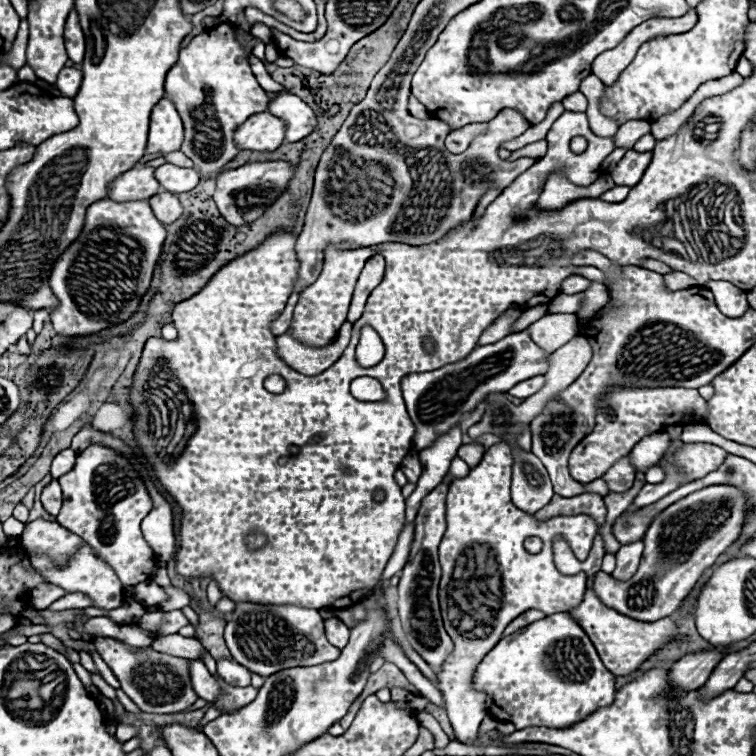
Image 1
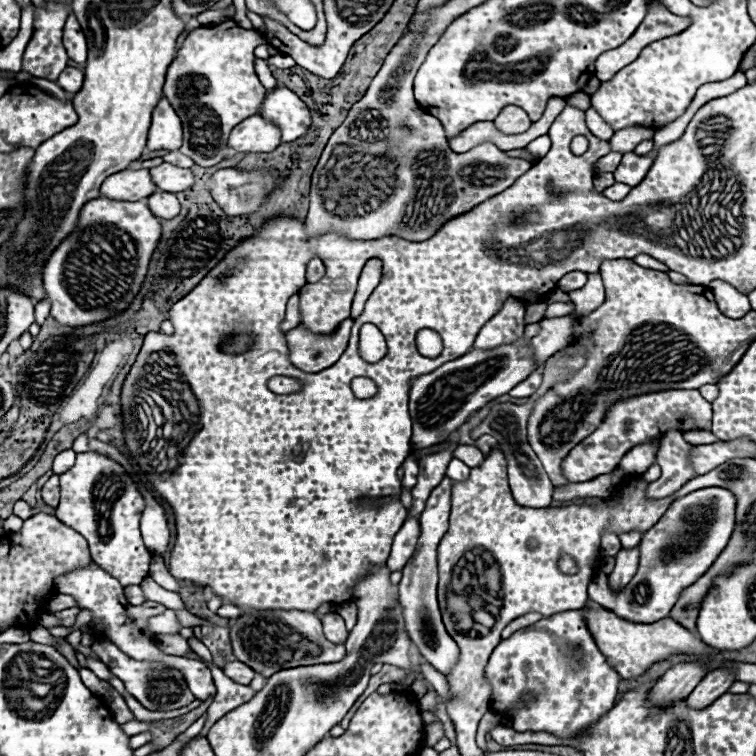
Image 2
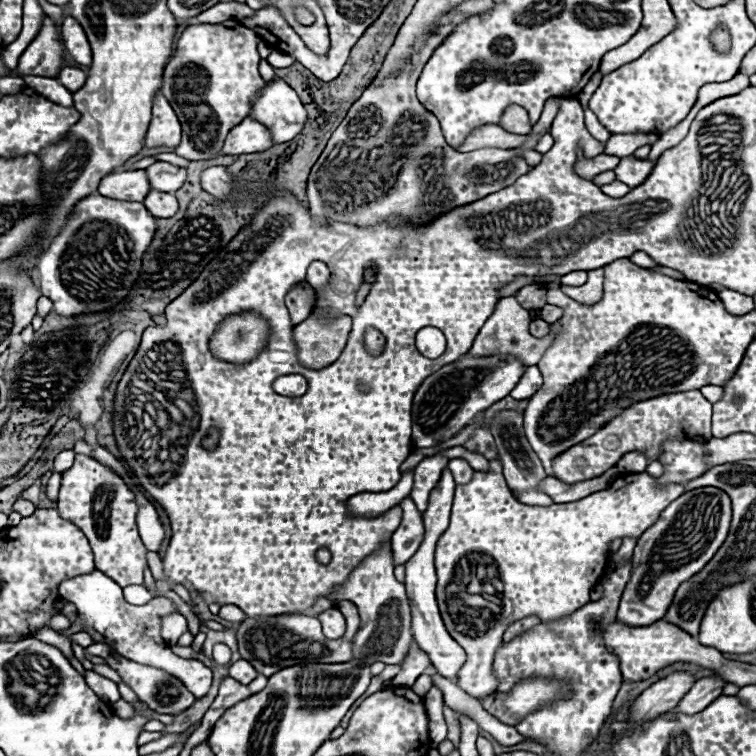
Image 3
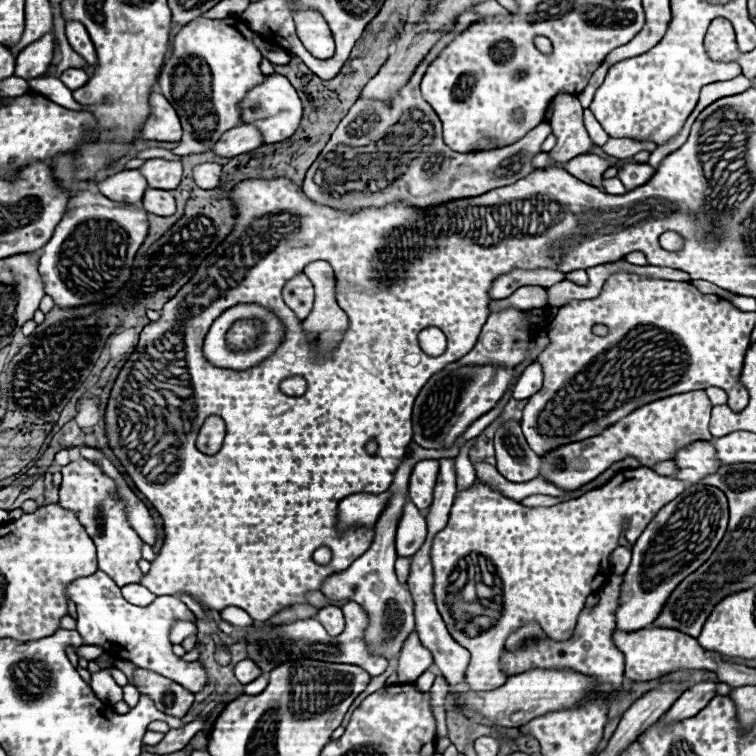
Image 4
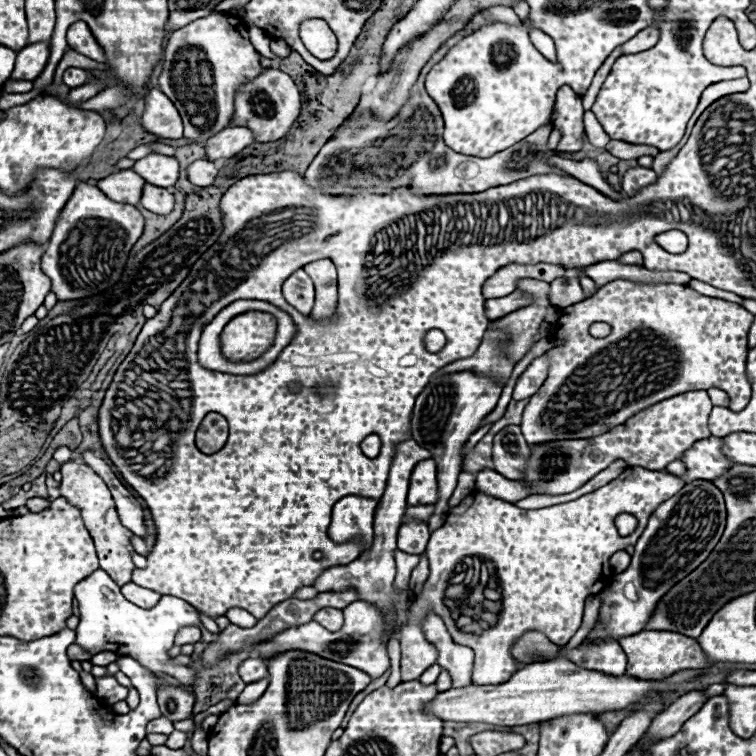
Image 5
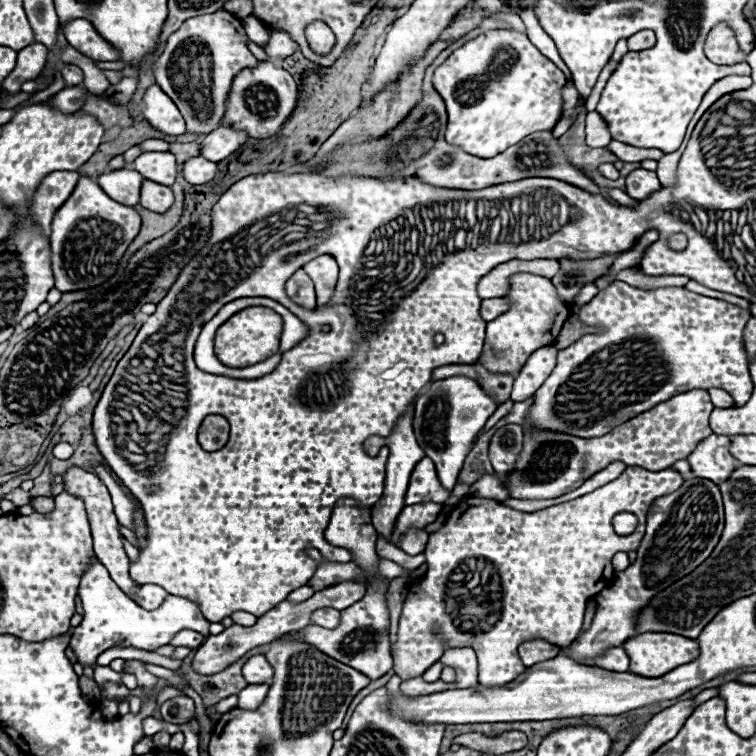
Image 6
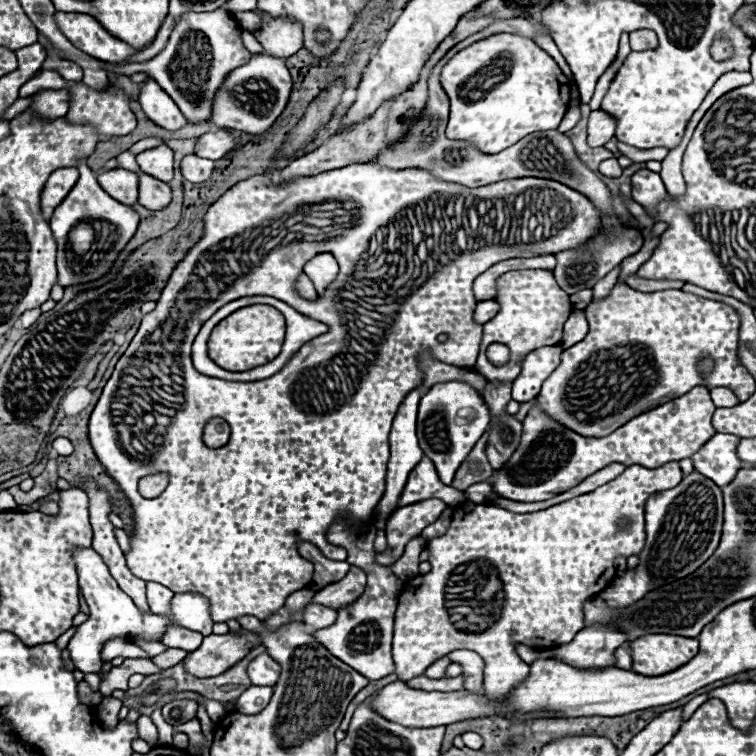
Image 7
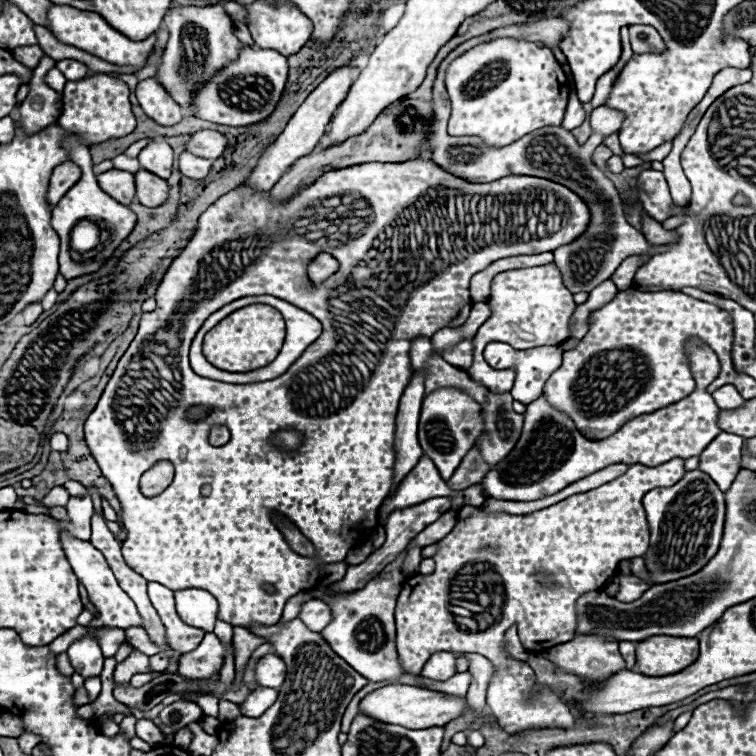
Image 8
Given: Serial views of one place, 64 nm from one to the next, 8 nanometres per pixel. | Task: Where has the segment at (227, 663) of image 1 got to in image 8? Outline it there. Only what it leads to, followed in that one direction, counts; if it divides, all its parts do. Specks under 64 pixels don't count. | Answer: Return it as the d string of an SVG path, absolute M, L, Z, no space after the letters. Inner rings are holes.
M266 654L256 666L256 678L260 686L266 688L280 688L286 678L286 664L276 654Z

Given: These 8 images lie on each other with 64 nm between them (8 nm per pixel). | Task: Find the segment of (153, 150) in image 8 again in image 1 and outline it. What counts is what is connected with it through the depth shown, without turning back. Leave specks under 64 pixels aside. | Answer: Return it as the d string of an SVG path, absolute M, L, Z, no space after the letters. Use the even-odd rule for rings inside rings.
M162 164L154 170L154 178L166 192L188 192L198 184L198 172L194 168L180 168L174 164Z

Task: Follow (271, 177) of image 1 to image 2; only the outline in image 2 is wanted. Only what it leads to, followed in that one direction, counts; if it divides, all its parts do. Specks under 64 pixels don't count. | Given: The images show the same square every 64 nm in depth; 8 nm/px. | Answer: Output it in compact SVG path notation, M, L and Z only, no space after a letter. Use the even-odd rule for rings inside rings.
M220 168L210 176L212 198L228 216L242 216L258 212L266 194L276 188L276 180L262 170L238 172L234 168Z

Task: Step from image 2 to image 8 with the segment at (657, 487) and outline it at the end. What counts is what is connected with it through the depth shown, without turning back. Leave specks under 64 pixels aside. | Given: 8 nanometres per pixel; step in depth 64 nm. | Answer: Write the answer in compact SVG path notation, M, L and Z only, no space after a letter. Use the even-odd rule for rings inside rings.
M720 434L700 454L700 470L706 472L722 492L730 488L736 474L740 472L740 448L744 438L738 434Z

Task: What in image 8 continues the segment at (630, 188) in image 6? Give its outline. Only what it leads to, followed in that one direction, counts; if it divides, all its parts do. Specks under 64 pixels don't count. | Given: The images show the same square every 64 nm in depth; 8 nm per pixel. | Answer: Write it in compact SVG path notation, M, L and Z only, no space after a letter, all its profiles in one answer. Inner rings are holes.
M644 170L638 176L636 190L638 190L638 200L642 202L650 218L654 218L656 222L664 222L672 216L670 212L674 208L674 202L672 202L672 196L670 196L670 190L662 172Z

